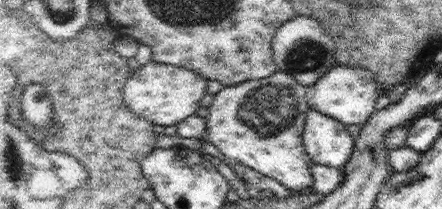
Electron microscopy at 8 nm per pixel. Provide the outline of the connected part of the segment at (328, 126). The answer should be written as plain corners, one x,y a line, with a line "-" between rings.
316,109
311,110
307,120
305,139
314,163
337,168
342,172
350,164
358,145
357,136
349,132
344,122

